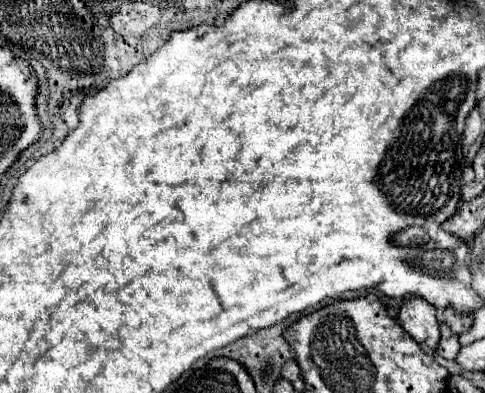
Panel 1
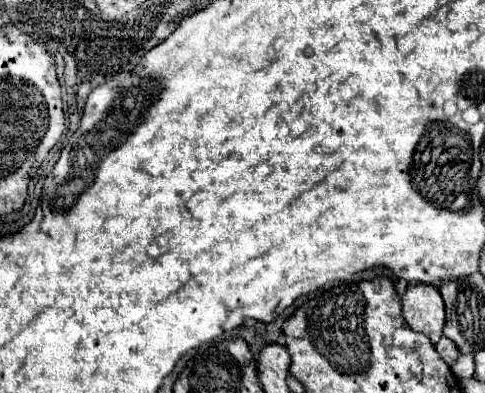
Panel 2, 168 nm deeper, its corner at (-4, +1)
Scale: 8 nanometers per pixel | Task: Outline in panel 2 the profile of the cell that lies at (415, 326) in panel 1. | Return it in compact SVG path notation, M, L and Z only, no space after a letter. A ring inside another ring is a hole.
M410 285L402 297L402 315L414 331L424 333L434 345L442 337L444 301L434 285Z

